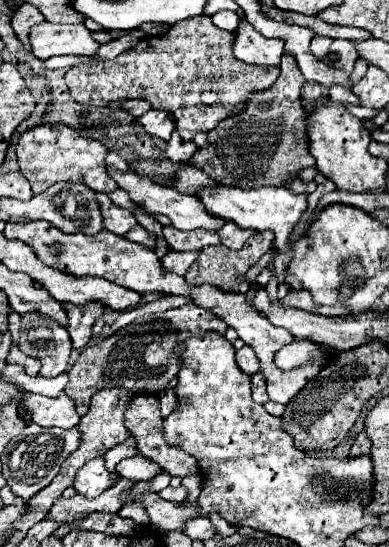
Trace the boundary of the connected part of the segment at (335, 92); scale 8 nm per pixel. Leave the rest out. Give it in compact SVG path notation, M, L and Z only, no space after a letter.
M331 85L329 87L329 97L331 101L341 101L341 103L353 103L353 105L359 105L359 99L351 93L351 89L343 87L343 85Z

